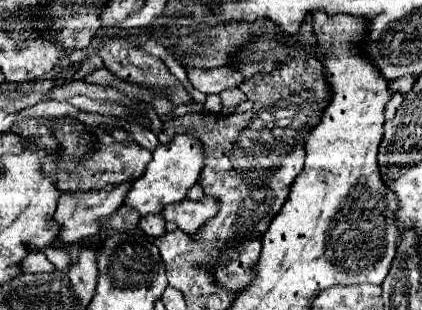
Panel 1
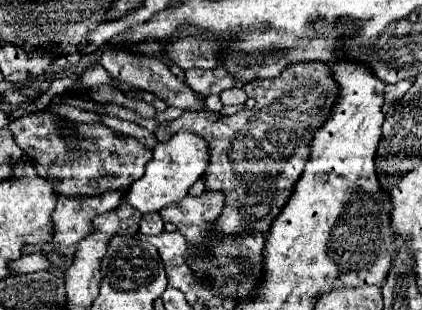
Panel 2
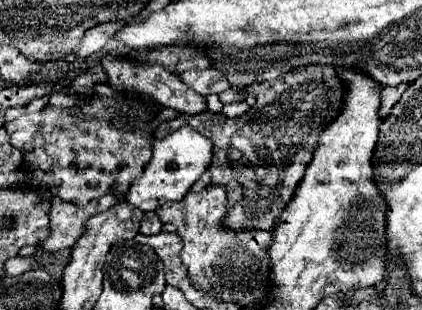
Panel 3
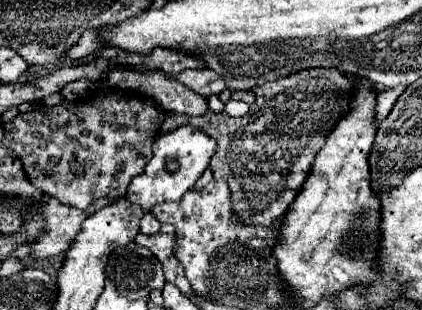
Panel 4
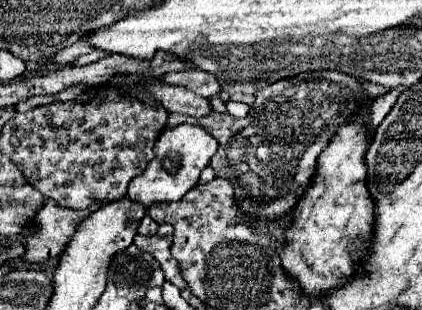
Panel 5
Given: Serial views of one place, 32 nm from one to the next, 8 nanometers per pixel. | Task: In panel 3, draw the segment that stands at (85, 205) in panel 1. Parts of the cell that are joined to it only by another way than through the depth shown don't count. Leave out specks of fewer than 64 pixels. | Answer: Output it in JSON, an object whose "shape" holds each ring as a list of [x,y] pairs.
{"shape":[[[102,196],[100,200],[92,200],[88,208],[76,208],[74,204],[64,204],[62,200],[52,198],[52,206],[48,210],[50,218],[50,234],[44,242],[40,242],[40,254],[56,254],[64,248],[70,248],[78,236],[84,232],[84,222],[116,204],[116,196]]]}

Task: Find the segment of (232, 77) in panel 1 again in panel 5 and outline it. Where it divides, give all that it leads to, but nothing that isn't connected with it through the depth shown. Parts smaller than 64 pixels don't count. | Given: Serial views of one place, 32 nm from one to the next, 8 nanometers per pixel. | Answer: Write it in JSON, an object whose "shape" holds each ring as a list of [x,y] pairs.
{"shape":[[[180,70],[180,72],[168,72],[162,76],[164,84],[174,84],[174,86],[184,86],[204,98],[212,98],[220,92],[220,84],[214,80],[212,74],[202,72],[202,70]]]}

